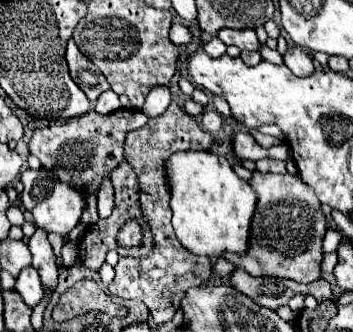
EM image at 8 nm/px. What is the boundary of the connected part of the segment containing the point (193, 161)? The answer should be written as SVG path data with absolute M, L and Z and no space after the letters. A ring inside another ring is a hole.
M179 151L167 161L167 179L171 185L171 209L173 209L173 229L187 247L187 251L205 257L221 257L225 251L243 253L247 251L247 239L251 235L251 215L255 213L257 195L251 185L233 171L225 157L217 157L209 151Z

